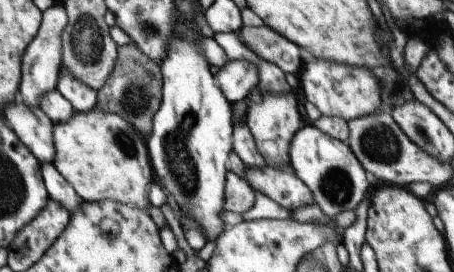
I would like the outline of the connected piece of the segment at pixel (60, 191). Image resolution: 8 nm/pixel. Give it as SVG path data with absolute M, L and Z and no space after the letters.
M40 162L40 168L49 197L62 203L70 211L70 215L74 214L81 203L77 192L52 163Z

